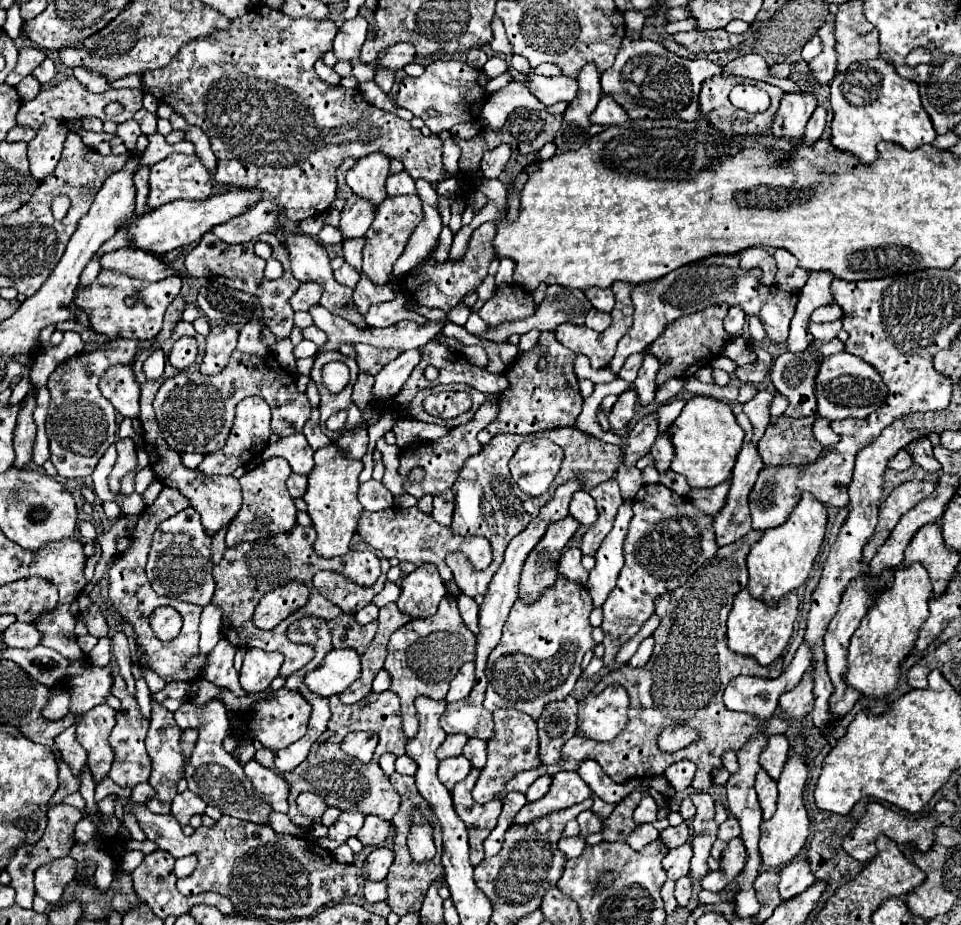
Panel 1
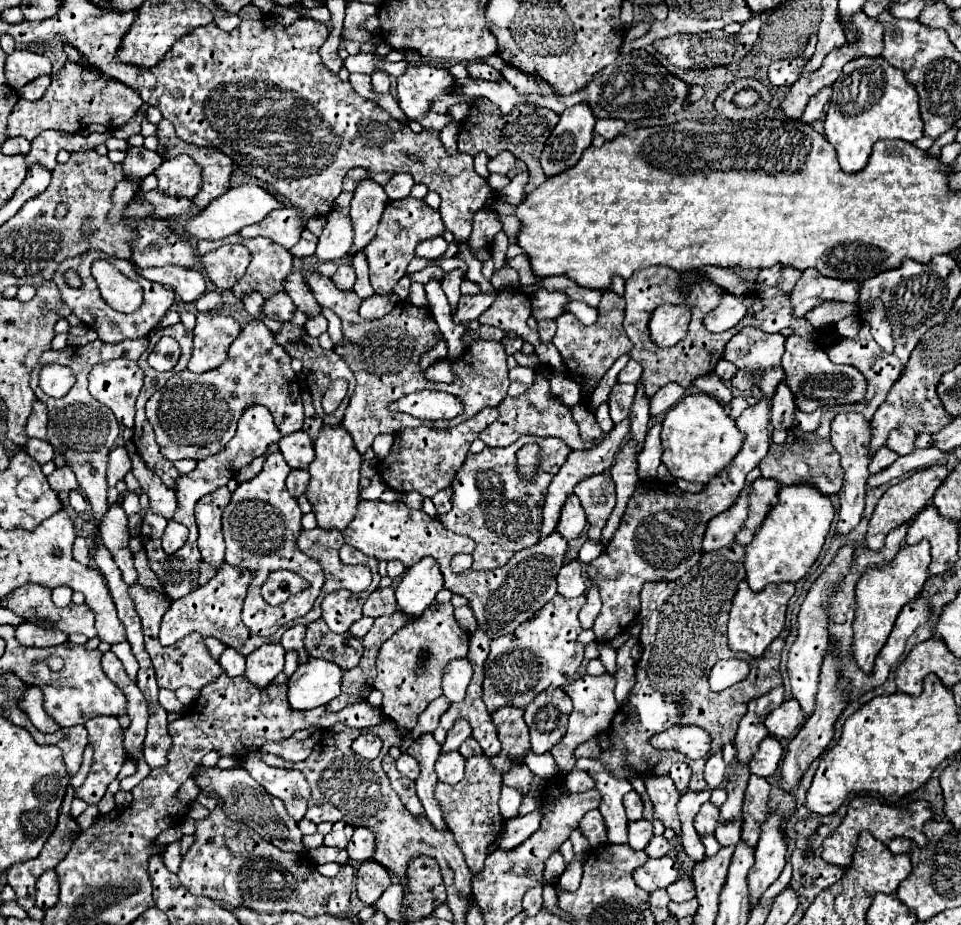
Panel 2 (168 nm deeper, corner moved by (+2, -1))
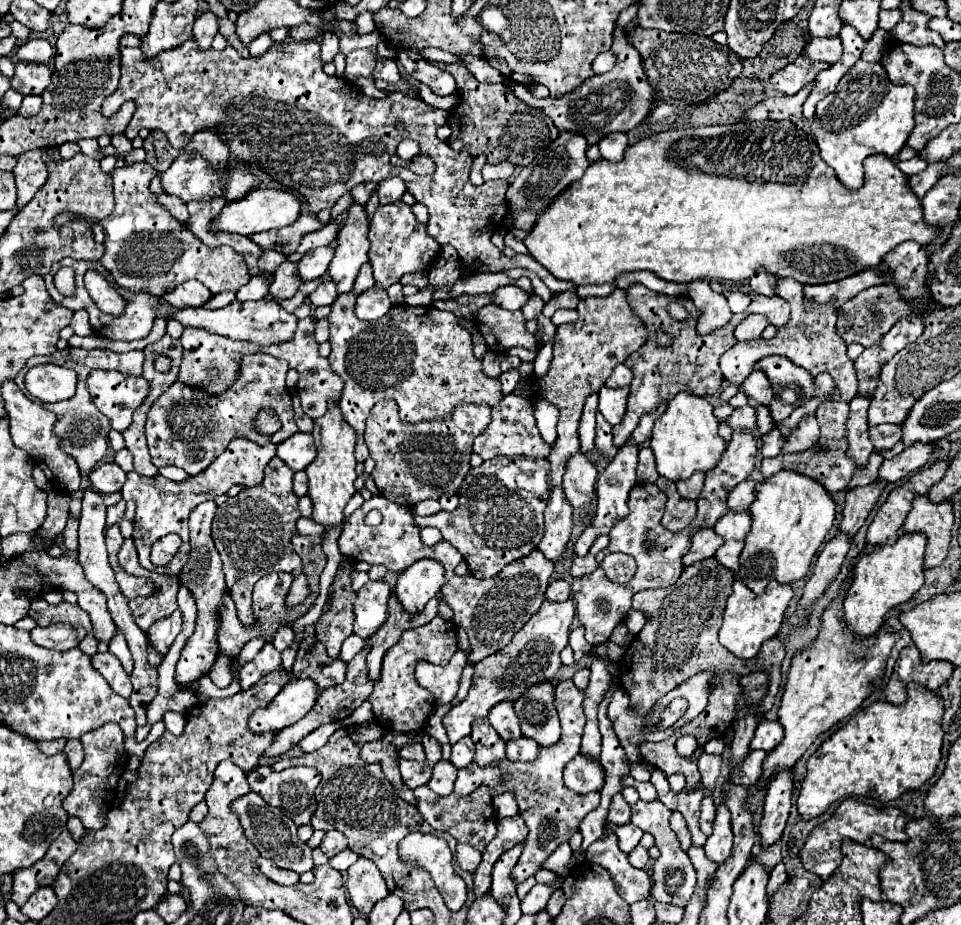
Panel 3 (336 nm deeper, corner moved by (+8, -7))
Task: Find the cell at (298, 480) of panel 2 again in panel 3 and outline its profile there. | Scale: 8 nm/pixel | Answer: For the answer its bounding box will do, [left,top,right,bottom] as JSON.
[294,470,308,496]

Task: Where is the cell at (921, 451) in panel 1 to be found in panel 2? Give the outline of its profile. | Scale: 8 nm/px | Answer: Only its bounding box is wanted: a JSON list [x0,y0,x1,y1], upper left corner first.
[886,426,916,456]

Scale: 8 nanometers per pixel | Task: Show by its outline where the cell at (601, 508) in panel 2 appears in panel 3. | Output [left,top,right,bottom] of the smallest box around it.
[562,452,598,510]

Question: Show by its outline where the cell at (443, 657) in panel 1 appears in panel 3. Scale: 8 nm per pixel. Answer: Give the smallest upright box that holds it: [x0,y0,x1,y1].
[368,616,458,732]

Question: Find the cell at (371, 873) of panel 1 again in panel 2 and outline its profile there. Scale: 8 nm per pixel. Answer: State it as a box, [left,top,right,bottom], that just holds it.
[356,860,390,906]

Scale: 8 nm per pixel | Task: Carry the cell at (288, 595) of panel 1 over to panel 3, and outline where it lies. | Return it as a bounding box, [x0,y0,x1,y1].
[212,458,308,626]

